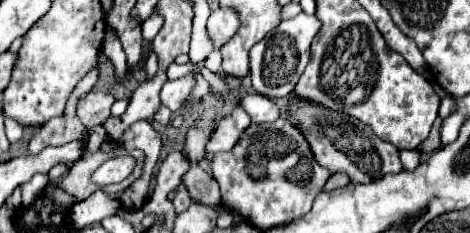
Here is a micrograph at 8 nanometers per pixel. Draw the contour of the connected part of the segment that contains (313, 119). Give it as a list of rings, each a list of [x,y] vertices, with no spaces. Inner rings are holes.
[[[289,96],[289,100],[291,100],[289,118],[301,126],[307,142],[311,144],[315,160],[327,170],[347,172],[351,182],[373,182],[377,178],[383,178],[385,174],[397,174],[403,170],[399,162],[399,150],[393,144],[377,138],[367,124],[351,116],[331,112],[323,106],[309,104],[305,100],[301,102],[297,96],[295,98]]]

